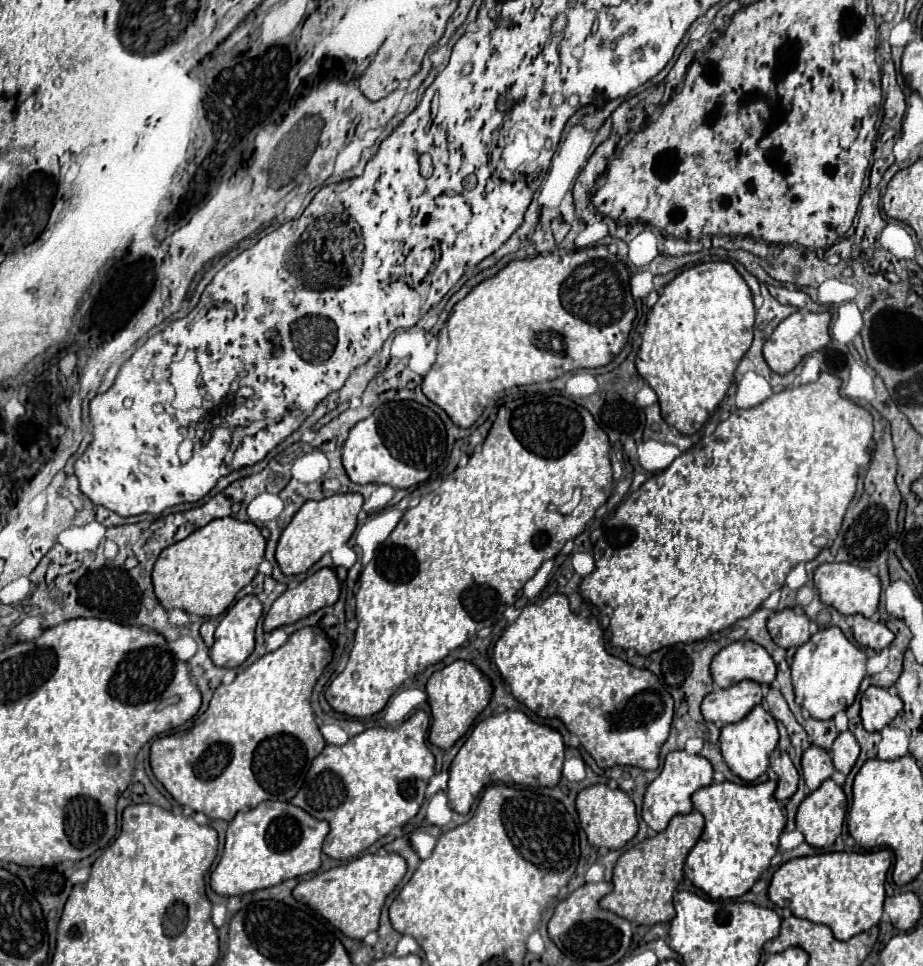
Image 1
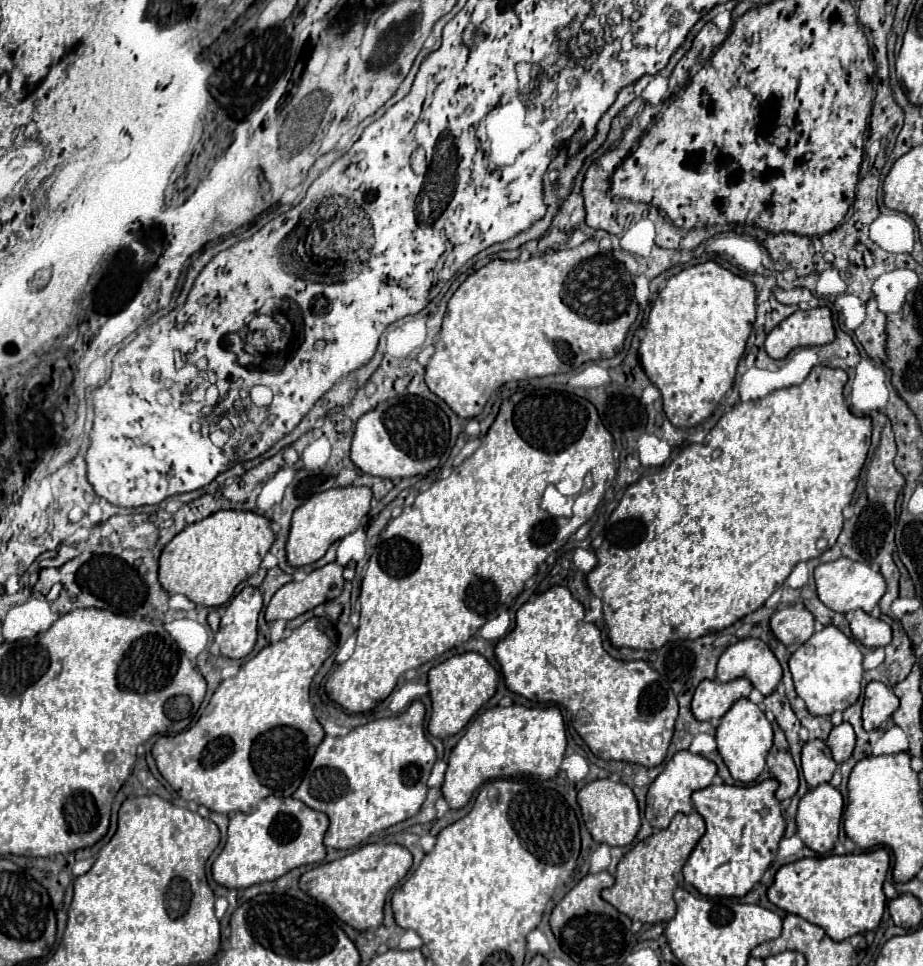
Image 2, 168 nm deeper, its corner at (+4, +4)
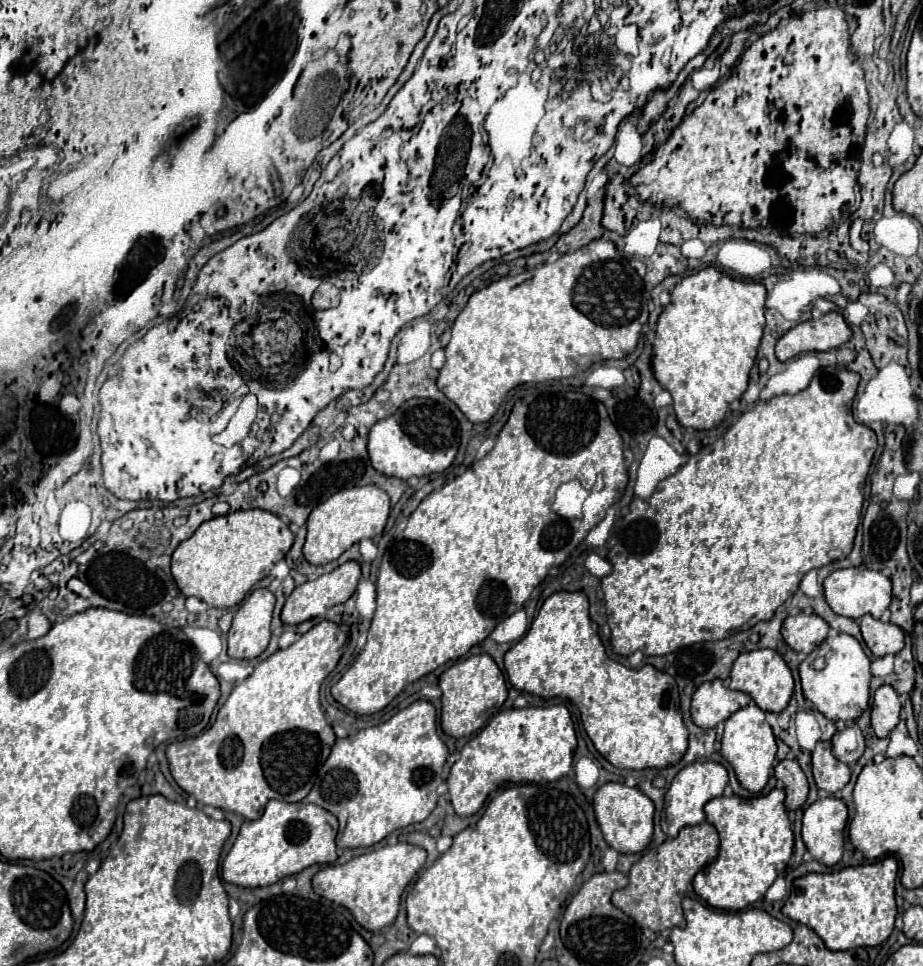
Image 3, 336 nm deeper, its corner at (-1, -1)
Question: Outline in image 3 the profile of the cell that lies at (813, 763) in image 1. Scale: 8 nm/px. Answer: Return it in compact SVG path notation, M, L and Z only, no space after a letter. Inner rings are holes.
M819 741L813 751L813 779L819 789L835 793L849 781L849 767L833 757L831 741Z

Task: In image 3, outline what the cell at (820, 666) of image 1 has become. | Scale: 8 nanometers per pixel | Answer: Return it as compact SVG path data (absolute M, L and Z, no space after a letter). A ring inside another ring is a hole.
M845 633L831 635L821 645L817 645L815 651L811 651L807 659L799 665L803 695L827 719L853 721L861 717L861 713L869 707L869 665L871 661L855 637Z

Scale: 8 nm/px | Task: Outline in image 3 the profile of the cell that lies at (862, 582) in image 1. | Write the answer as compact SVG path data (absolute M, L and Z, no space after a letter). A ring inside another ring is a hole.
M853 567L853 569L837 569L827 575L823 581L823 591L829 607L843 617L859 619L863 615L873 615L875 619L881 617L881 613L891 603L891 581L889 577L881 575L879 571L867 569L867 567Z

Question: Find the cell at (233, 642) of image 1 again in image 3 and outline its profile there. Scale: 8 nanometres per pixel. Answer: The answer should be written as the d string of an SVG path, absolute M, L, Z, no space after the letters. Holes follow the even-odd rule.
M255 589L239 607L227 633L227 655L233 659L255 659L269 645L269 625L275 595L269 589Z

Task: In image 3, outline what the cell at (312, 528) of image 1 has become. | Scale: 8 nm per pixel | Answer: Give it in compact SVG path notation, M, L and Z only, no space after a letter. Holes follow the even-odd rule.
M377 485L351 487L337 491L327 501L317 505L307 519L307 539L303 545L303 555L311 565L325 565L335 561L345 549L361 539L371 539L379 535L389 517L389 497Z

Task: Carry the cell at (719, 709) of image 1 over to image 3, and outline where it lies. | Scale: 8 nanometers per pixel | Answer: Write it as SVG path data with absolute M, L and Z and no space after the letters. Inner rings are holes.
M719 679L703 683L691 701L693 723L701 729L713 729L715 725L729 719L737 709L745 707L751 697L743 691L733 691L725 687Z

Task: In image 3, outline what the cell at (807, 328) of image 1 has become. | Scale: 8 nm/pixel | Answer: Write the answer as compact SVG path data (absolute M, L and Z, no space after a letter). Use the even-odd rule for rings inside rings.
M825 313L821 319L809 319L789 329L775 345L779 361L787 361L807 351L831 351L847 343L851 331L841 313Z

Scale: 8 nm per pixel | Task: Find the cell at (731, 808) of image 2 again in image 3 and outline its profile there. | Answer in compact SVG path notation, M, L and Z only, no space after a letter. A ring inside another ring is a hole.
M783 789L757 797L715 797L705 805L707 821L719 833L719 855L693 879L693 891L711 907L743 909L759 901L793 853L794 837L783 805Z

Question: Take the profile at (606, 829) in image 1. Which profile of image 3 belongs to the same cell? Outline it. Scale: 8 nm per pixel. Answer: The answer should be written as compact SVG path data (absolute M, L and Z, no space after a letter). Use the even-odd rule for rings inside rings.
M605 783L597 789L593 797L595 819L603 831L603 837L609 847L619 853L639 853L643 851L653 837L653 801L643 795L637 787L627 787L621 783Z

